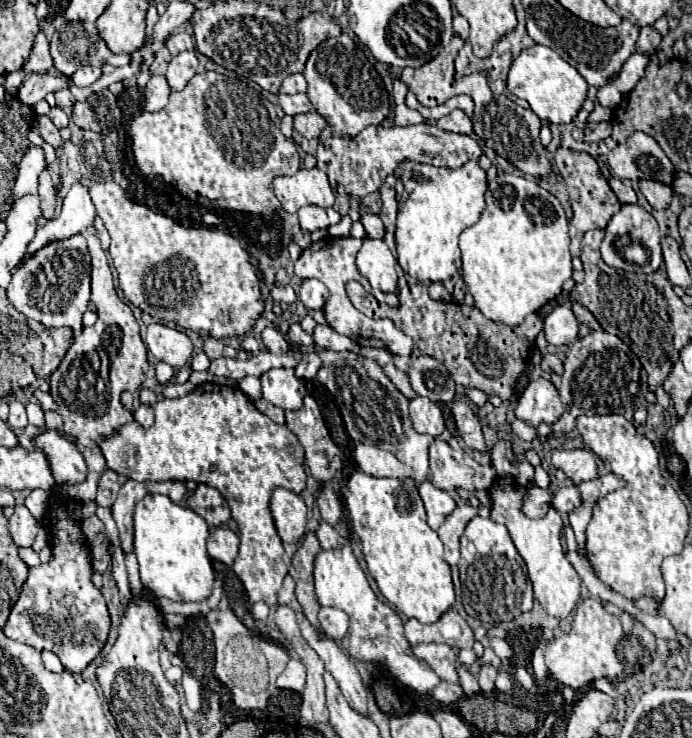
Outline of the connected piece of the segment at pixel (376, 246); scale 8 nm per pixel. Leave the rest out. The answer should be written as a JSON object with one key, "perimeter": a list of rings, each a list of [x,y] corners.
{"perimeter":[[[364,239],[362,249],[358,251],[356,265],[360,273],[370,281],[372,289],[380,289],[384,293],[394,293],[398,283],[398,261],[382,239]]]}

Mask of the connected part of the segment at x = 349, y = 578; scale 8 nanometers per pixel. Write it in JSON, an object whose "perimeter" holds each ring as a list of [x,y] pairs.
{"perimeter":[[[350,545],[340,551],[322,551],[316,555],[314,563],[314,579],[316,579],[316,597],[320,605],[330,605],[342,609],[350,617],[350,627],[346,637],[342,639],[342,647],[356,659],[364,663],[380,663],[384,665],[398,681],[418,693],[430,693],[438,685],[438,675],[434,669],[414,657],[410,645],[404,637],[404,627],[400,615],[386,603],[378,601],[376,593],[368,585],[368,579],[358,565]]]}

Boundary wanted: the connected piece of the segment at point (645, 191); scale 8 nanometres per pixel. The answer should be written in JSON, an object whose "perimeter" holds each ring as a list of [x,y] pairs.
{"perimeter":[[[642,179],[638,183],[642,195],[646,197],[646,201],[652,205],[652,209],[666,209],[672,201],[672,189],[664,183],[658,183],[658,181],[648,181],[648,179]]]}

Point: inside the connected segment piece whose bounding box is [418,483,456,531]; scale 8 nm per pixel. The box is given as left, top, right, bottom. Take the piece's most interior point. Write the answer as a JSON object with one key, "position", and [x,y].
{"position":[439,504]}

